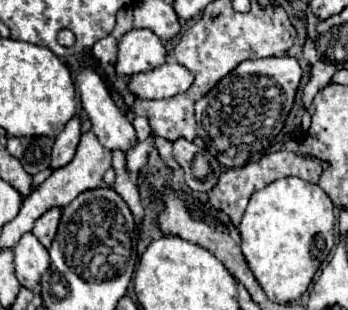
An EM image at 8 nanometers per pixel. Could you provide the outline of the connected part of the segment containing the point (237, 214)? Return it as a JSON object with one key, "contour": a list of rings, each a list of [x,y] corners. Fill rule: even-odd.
{"contour":[[[276,151],[276,153],[264,155],[260,161],[248,163],[248,165],[238,167],[238,169],[228,169],[226,173],[222,173],[220,179],[218,179],[218,185],[208,193],[210,205],[216,207],[216,209],[222,209],[232,219],[232,223],[238,225],[240,219],[242,219],[242,215],[244,215],[244,209],[248,205],[248,199],[250,199],[250,195],[254,191],[262,189],[264,185],[268,185],[268,183],[272,183],[276,179],[290,177],[290,175],[302,177],[302,179],[306,179],[310,183],[318,183],[320,173],[322,173],[322,167],[320,167],[318,159],[296,155],[296,153],[290,153],[290,151]]]}

